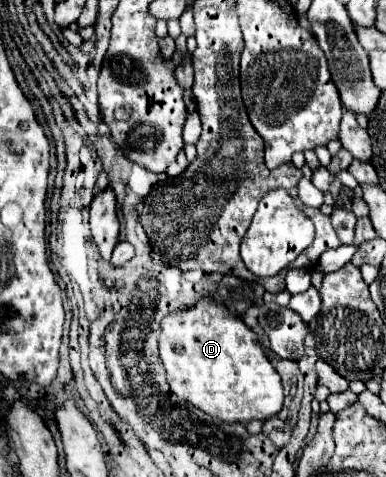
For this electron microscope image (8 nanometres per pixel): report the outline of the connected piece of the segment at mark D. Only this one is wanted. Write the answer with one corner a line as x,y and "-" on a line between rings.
201,298
191,310
163,318
161,326
159,354
167,370
167,382
179,398
223,422
249,424
251,420
269,420
279,414
283,404
281,378
267,360
255,332
247,328
239,316
225,310
225,306
215,304
211,298

